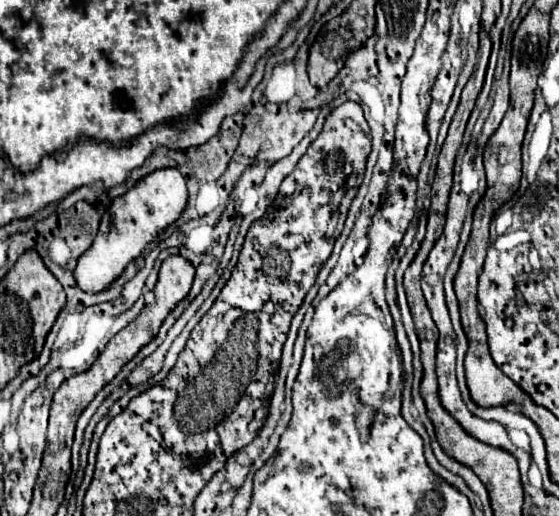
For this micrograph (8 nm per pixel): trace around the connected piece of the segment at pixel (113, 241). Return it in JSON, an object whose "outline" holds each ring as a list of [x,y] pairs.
{"outline":[[[159,169],[145,179],[141,179],[123,197],[113,199],[109,211],[101,221],[101,229],[73,271],[77,285],[87,293],[99,293],[111,287],[111,283],[123,275],[125,267],[135,261],[149,243],[157,239],[169,225],[173,225],[187,207],[189,191],[179,169]]]}

